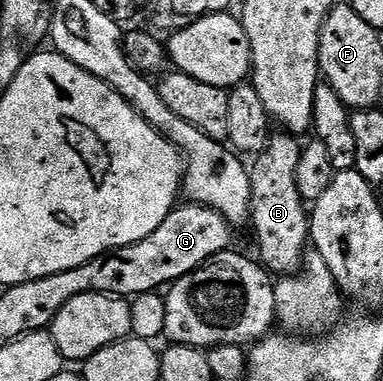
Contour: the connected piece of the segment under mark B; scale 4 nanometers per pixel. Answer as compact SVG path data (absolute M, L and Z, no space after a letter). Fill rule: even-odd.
M275 132L267 139L267 146L252 161L255 163L250 163L249 166L251 175L249 226L250 229L255 229L255 242L259 245L258 261L275 276L298 274L302 256L309 245L311 232L309 210L295 179L300 153L301 142L298 137L286 132Z

